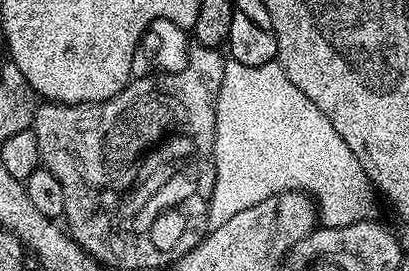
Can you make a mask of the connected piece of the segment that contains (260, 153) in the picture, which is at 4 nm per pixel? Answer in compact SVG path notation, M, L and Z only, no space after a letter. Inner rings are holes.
M234 60L225 61L225 76L221 80L219 99L215 109L215 168L216 180L212 200L208 208L208 224L214 228L225 224L237 212L245 212L245 208L253 208L253 204L261 204L274 194L300 190L308 194L315 203L317 218L323 226L348 226L358 222L366 222L375 210L373 183L361 168L357 156L349 152L349 144L337 136L337 128L329 124L329 120L285 76L285 72L277 64L266 66L246 66ZM259 126L307 126L307 150L255 150L255 130Z

